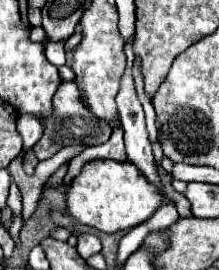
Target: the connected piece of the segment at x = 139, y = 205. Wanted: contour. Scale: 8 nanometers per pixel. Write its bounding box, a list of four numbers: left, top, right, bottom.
[66,160,162,232]

